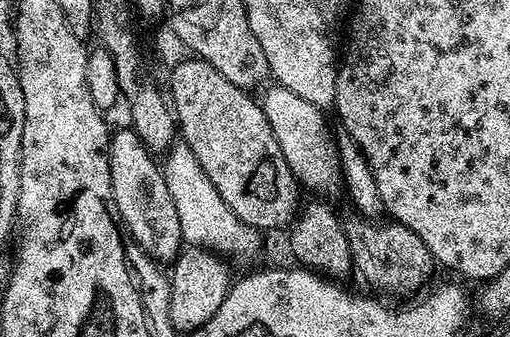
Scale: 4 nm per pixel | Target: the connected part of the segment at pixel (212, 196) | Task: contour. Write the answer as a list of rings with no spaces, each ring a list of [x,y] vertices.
[[[177,143],[164,154],[163,172],[167,191],[171,191],[171,199],[175,199],[175,211],[179,211],[179,227],[186,242],[202,249],[216,251],[226,258],[256,255],[262,234],[251,226],[244,225],[229,209],[188,146]]]

